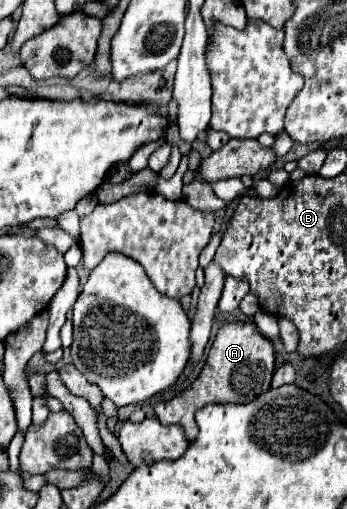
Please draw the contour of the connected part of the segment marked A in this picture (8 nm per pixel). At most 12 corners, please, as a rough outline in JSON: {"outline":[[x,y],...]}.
{"outline":[[224,324],[200,376],[156,404],[164,426],[198,434],[206,404],[270,388],[274,348],[254,324]]}

